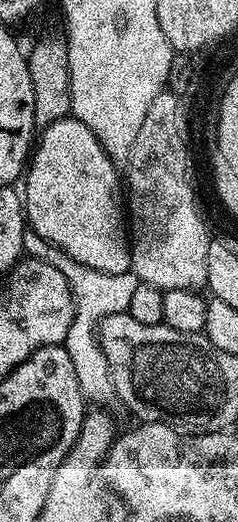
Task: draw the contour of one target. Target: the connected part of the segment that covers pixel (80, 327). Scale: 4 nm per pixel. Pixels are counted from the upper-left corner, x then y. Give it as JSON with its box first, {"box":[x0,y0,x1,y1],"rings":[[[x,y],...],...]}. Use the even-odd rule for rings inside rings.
{"box":[23,229,139,405],"rings":[[[32,229],[26,230],[23,245],[26,256],[49,262],[63,273],[67,285],[70,286],[76,303],[76,311],[63,345],[67,349],[67,357],[71,357],[71,365],[75,369],[75,377],[79,381],[82,395],[93,405],[114,402],[115,392],[111,381],[111,369],[107,365],[107,357],[103,353],[101,343],[97,340],[97,326],[103,321],[103,317],[120,311],[128,311],[135,285],[139,281],[137,275],[132,269],[123,273],[99,273],[99,269],[79,265],[79,261],[67,257],[67,253],[60,251],[54,243],[41,238],[41,234]]]}

